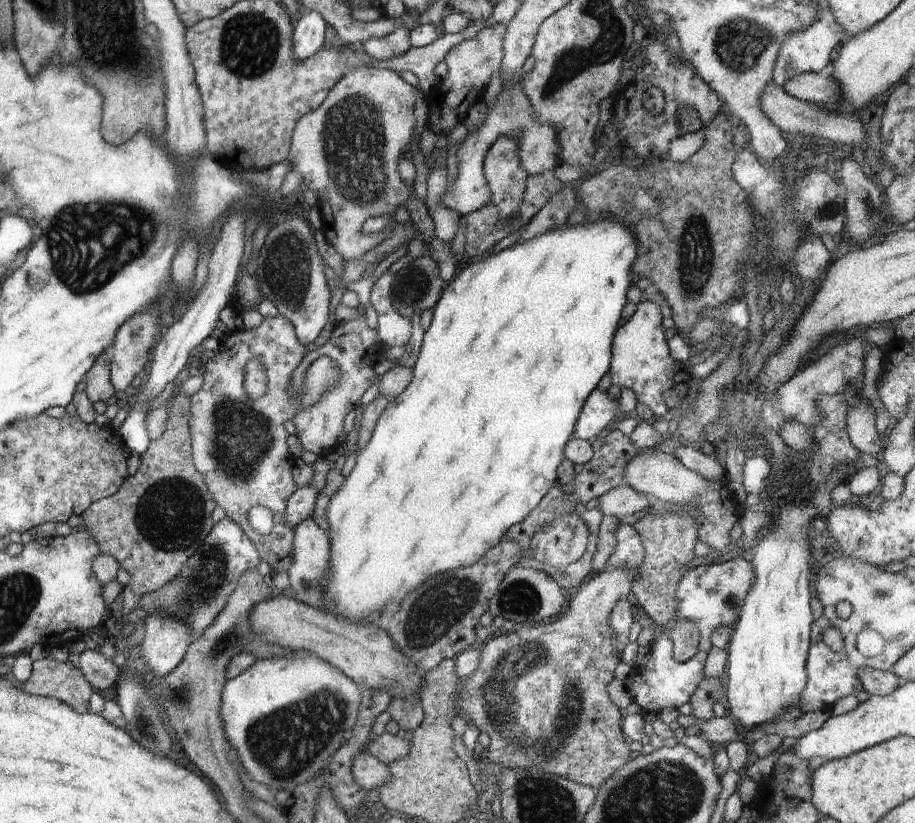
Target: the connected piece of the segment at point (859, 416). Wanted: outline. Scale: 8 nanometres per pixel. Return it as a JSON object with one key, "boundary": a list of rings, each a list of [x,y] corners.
{"boundary":[[[868,402],[847,410],[847,428],[851,444],[863,454],[879,456],[885,438],[880,438],[875,428],[875,416]]]}

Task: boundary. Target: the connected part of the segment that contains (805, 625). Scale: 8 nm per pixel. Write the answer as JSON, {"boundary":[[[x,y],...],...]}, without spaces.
{"boundary":[[[793,504],[780,510],[776,523],[770,524],[772,532],[766,534],[749,556],[753,569],[751,590],[740,610],[740,617],[732,628],[727,652],[727,673],[725,675],[725,697],[723,702],[728,715],[745,730],[761,727],[767,721],[786,714],[788,707],[796,706],[807,684],[806,660],[811,642],[811,625],[814,616],[810,608],[812,602],[812,580],[810,566],[813,562],[810,534],[810,520],[814,518],[812,508],[798,508]]]}

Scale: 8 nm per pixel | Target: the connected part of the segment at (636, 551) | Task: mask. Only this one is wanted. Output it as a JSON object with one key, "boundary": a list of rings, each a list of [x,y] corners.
{"boundary":[[[620,524],[615,533],[617,544],[607,561],[606,569],[625,567],[639,568],[644,561],[645,551],[633,526]]]}

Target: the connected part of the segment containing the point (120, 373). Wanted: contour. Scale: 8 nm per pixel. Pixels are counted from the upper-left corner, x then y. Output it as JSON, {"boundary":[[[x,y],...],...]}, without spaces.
{"boundary":[[[158,309],[142,312],[142,315],[133,315],[131,320],[128,320],[122,327],[119,328],[115,337],[115,342],[110,351],[107,352],[110,368],[110,377],[113,390],[124,391],[131,385],[132,381],[138,374],[147,371],[150,363],[150,350],[154,347],[154,336],[160,334]]]}

